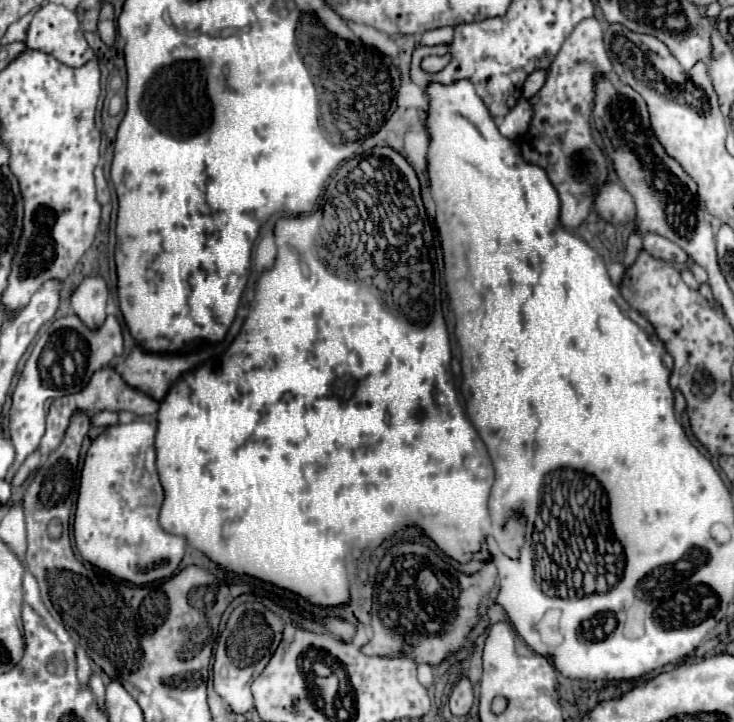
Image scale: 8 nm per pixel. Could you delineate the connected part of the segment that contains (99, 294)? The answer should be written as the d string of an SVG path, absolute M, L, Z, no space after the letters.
M99 276L85 278L71 296L71 308L75 316L89 328L97 330L105 322L105 302L107 286Z

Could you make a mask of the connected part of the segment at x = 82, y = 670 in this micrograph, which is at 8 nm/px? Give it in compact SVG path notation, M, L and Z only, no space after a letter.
M77 646L75 652L77 652L77 676L79 676L81 684L89 684L89 678L91 678L91 662L89 662L89 658L87 658L87 654L85 654L83 648Z

